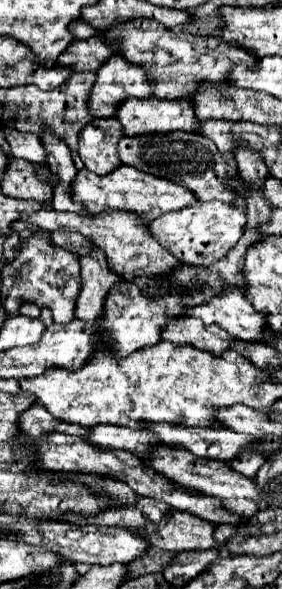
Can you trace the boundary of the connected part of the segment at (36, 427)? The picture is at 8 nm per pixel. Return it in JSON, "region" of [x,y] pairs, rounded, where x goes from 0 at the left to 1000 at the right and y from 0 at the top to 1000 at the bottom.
{"region":[[[117,686],[74,699],[67,730],[96,733],[110,740],[138,740],[138,737],[188,733],[188,730],[223,733],[223,737],[259,737],[259,740],[309,737],[309,727],[294,727],[294,723],[266,723],[266,720],[238,720],[223,713],[181,710],[181,703],[167,696],[152,696],[152,689],[138,689],[138,686]]]}

